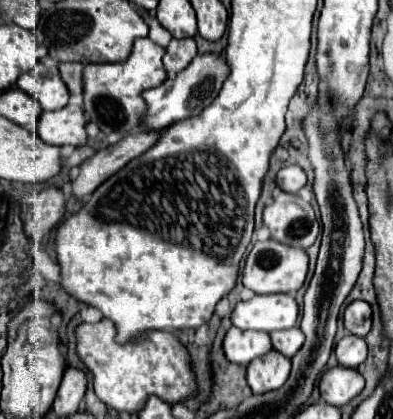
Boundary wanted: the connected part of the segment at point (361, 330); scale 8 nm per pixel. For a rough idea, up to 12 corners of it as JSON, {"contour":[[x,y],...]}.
{"contour":[[352,301],[344,311],[344,327],[366,337],[372,325],[370,305]]}

